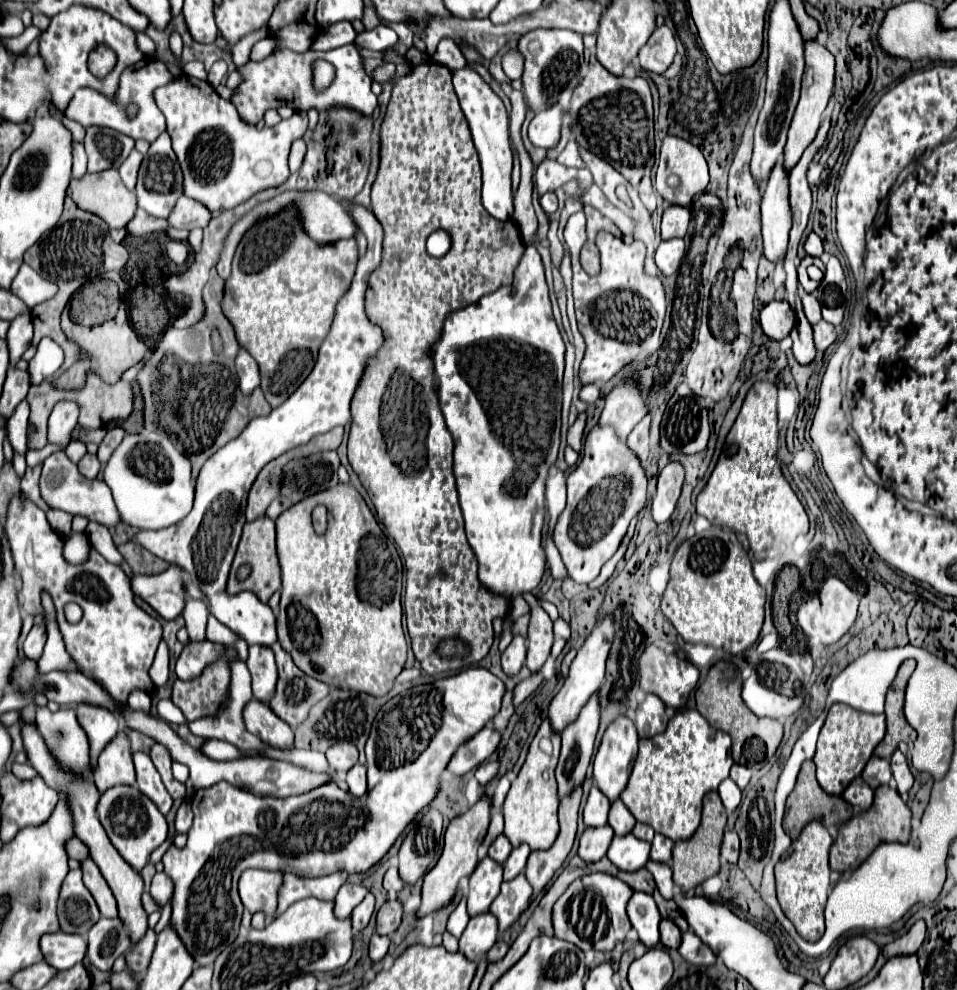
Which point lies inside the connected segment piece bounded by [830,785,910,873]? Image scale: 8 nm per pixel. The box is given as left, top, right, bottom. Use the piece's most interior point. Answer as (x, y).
(888, 819)

